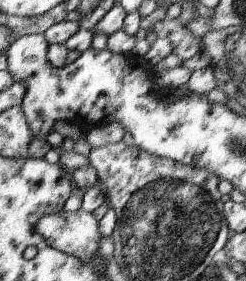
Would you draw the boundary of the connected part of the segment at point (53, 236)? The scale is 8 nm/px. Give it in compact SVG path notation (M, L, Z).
M82 208L76 212L50 212L38 218L34 232L38 232L58 252L74 256L84 264L98 256L98 240L102 238L98 234L98 222Z

